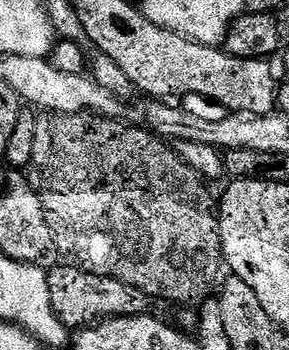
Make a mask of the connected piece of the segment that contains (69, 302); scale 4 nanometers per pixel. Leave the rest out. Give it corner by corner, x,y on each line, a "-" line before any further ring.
63,262
60,268
47,272
49,282
49,302
53,302
55,316
69,330
82,330
104,320
114,320
117,316
141,316
152,311
153,301
141,290
125,286
113,278
98,276
84,268
76,268
70,262

